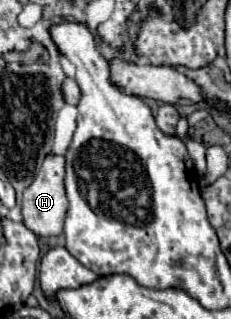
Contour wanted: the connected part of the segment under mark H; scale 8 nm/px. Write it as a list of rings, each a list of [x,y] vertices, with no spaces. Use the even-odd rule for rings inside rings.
[[[47,156],[33,184],[23,192],[23,224],[35,236],[59,236],[63,232],[63,220],[67,212],[67,196],[63,188],[65,176],[65,158],[63,156]]]

